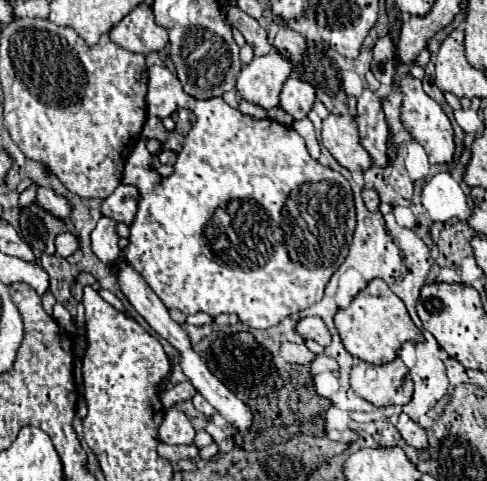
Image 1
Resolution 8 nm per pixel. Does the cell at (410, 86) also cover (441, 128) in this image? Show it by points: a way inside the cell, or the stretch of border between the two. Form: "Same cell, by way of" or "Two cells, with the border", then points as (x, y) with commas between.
Same cell, by way of (413, 97), (442, 120)

